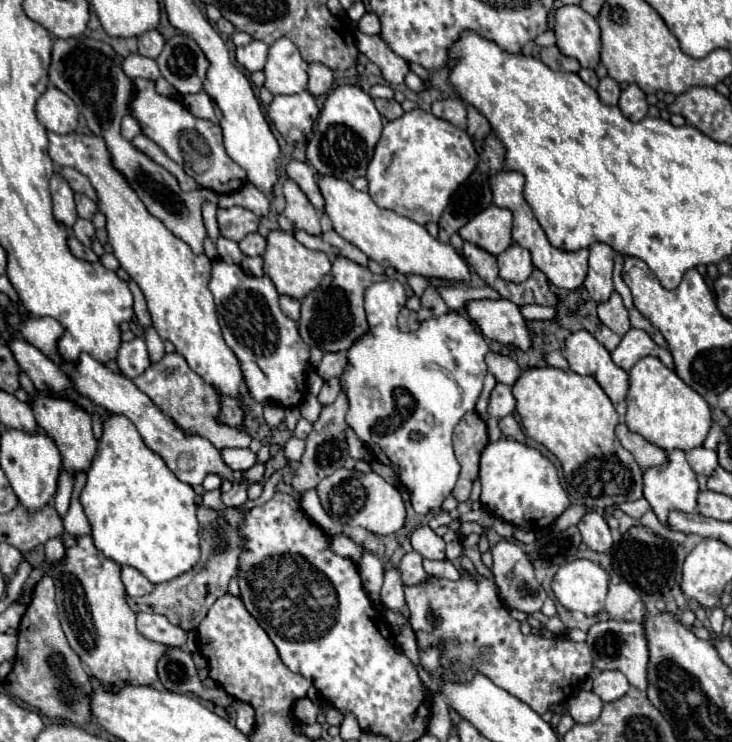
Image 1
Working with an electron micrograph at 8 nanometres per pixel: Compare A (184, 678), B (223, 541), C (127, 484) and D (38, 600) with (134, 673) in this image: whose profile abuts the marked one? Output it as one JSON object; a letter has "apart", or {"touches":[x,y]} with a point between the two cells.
{"A":{"touches":[157,664]},"B":{"touches":[130,606]},"C":{"touches":[102,552]},"D":{"touches":[64,631]}}

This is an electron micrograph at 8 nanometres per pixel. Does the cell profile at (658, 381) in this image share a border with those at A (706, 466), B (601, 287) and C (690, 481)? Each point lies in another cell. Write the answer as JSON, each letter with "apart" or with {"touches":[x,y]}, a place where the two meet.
{"A":{"touches":[694,447]},"B":"apart","C":{"touches":[677,448]}}

